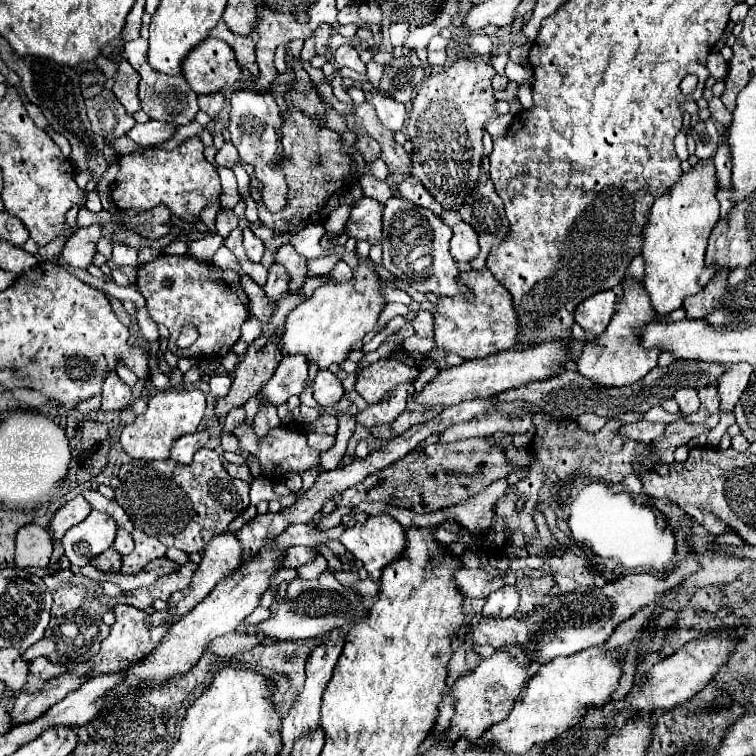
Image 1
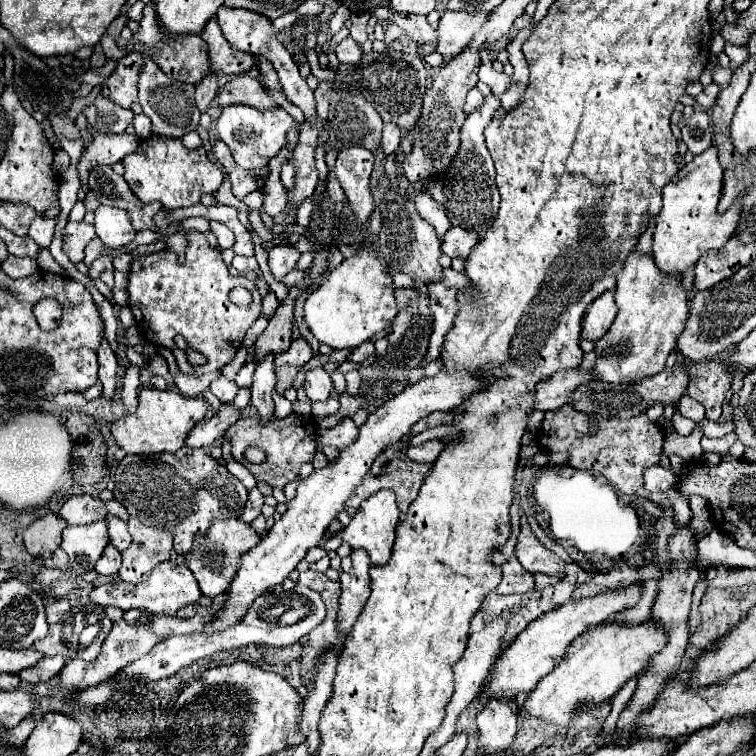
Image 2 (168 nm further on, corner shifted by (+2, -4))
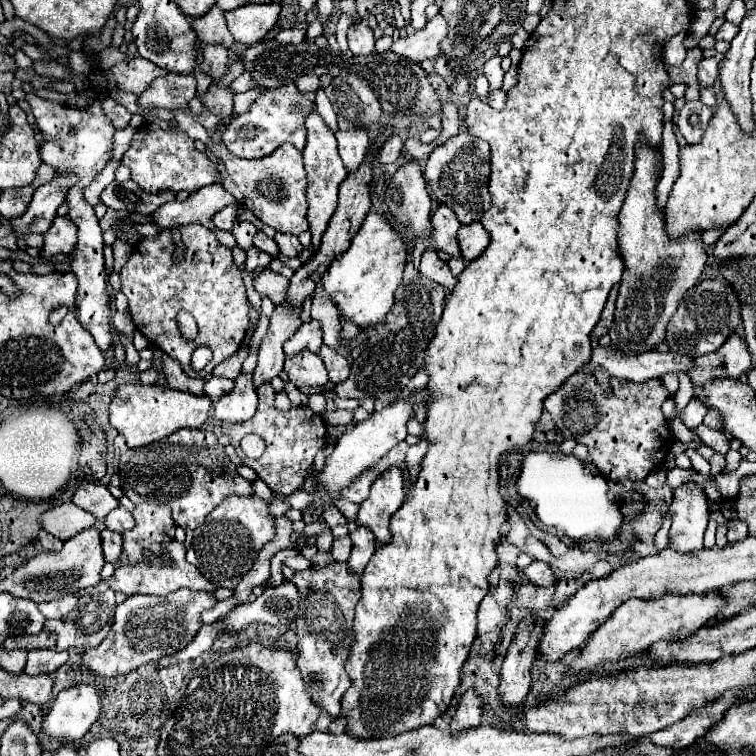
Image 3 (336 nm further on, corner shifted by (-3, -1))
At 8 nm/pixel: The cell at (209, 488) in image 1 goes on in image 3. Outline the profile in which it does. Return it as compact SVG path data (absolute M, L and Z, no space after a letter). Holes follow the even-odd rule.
M178 429L176 433L138 447L128 449L120 457L120 487L132 503L140 503L142 497L168 503L176 525L182 529L196 529L204 523L204 517L218 507L230 495L252 495L250 481L236 473L236 465L224 453L212 431L204 429Z

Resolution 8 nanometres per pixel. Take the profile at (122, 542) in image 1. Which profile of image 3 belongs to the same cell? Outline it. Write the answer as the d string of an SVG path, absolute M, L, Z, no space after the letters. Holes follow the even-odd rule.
M118 507L118 509L114 509L114 511L110 511L106 515L106 521L104 523L106 523L108 529L114 529L118 533L124 533L124 531L128 531L128 529L134 527L134 517L124 507Z

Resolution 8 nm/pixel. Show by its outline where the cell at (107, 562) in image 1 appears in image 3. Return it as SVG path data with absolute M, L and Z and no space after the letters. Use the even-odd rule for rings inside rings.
M102 529L100 531L102 537L102 551L104 551L104 559L110 563L118 563L118 557L122 553L122 537L110 529Z

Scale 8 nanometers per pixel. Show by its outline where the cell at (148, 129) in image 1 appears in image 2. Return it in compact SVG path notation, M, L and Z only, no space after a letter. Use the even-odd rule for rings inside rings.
M95 134L93 142L85 148L83 158L79 162L79 174L83 180L87 180L89 168L95 164L109 164L123 160L123 156L133 154L139 146L141 138L135 134Z

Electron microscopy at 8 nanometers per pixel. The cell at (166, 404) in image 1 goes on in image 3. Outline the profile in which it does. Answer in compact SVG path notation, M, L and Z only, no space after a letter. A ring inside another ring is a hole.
M120 385L114 393L114 399L110 403L110 423L118 429L120 435L126 437L126 445L130 449L142 447L148 443L154 443L162 437L168 437L170 433L192 427L198 429L204 425L210 413L210 397L206 395L192 395L186 391L174 391L164 385Z

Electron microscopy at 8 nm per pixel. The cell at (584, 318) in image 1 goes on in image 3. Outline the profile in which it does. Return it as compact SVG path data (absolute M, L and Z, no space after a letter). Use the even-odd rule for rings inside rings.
M618 285L612 287L610 297L608 297L608 301L606 301L606 307L604 307L604 311L602 311L602 317L600 317L598 325L592 329L592 337L594 337L594 339L600 339L604 333L608 333L608 329L610 329L610 325L612 325L612 319L614 319L616 295L618 295Z

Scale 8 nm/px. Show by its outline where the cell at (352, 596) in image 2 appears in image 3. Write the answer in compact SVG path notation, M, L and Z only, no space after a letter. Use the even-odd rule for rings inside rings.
M356 525L356 531L350 533L350 539L352 539L352 555L348 559L348 565L354 573L362 575L372 553L376 551L376 545L374 545L376 539L374 539L374 533L370 533L370 529L364 529L360 525Z

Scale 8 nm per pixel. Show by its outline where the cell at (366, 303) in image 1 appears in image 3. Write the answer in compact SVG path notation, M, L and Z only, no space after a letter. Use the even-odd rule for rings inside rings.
M370 211L356 235L350 241L348 251L338 255L328 273L322 277L322 285L330 299L342 309L344 317L352 319L360 329L366 325L376 325L386 317L394 305L394 291L402 281L402 271L406 265L408 247L402 235L388 223L386 215Z

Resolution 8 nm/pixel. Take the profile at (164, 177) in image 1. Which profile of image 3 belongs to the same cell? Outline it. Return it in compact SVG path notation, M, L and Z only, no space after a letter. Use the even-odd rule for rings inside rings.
M142 125L122 155L122 163L132 171L134 183L138 183L146 193L158 191L188 191L194 193L196 189L210 185L216 181L216 163L210 161L204 153L194 147L194 141L184 131L164 131L158 125Z

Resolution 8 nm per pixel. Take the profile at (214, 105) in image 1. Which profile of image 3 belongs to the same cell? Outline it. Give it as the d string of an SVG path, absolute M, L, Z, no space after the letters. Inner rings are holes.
M210 45L204 47L204 63L202 71L208 73L212 79L220 79L228 67L228 49L224 45Z

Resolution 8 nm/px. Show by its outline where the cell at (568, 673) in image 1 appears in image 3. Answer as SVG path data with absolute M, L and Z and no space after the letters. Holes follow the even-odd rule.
M664 593L656 599L630 599L622 603L612 617L602 623L590 637L582 653L572 661L574 671L590 671L598 663L620 661L626 657L642 655L654 641L660 639L686 639L708 621L716 619L726 607L722 593Z

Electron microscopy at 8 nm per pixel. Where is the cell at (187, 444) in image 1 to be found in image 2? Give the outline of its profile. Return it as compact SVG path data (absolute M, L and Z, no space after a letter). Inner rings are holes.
M223 404L217 416L201 420L199 424L195 424L193 432L189 432L189 436L185 440L185 446L205 448L205 446L213 444L217 438L221 438L227 432L227 428L237 420L239 414L241 412L235 410L231 404Z

